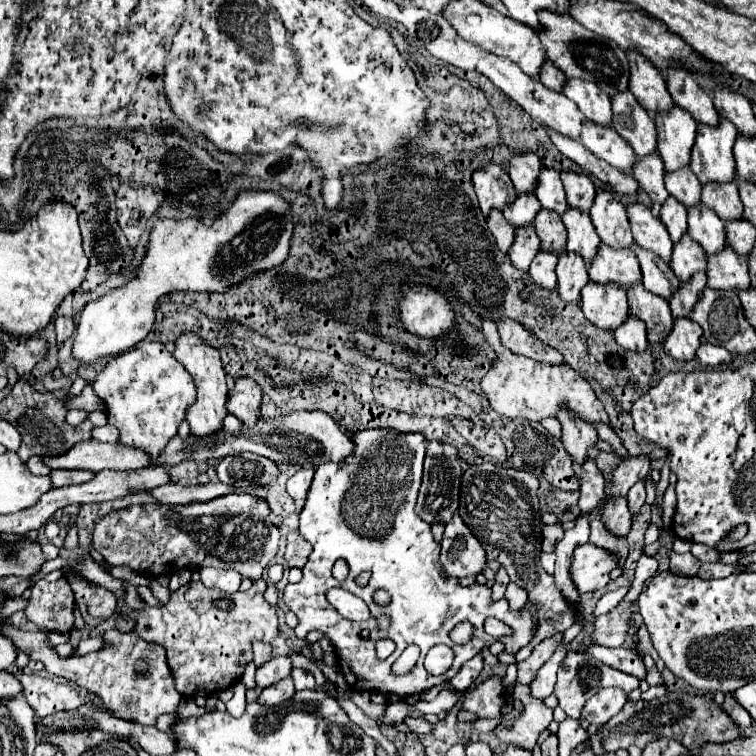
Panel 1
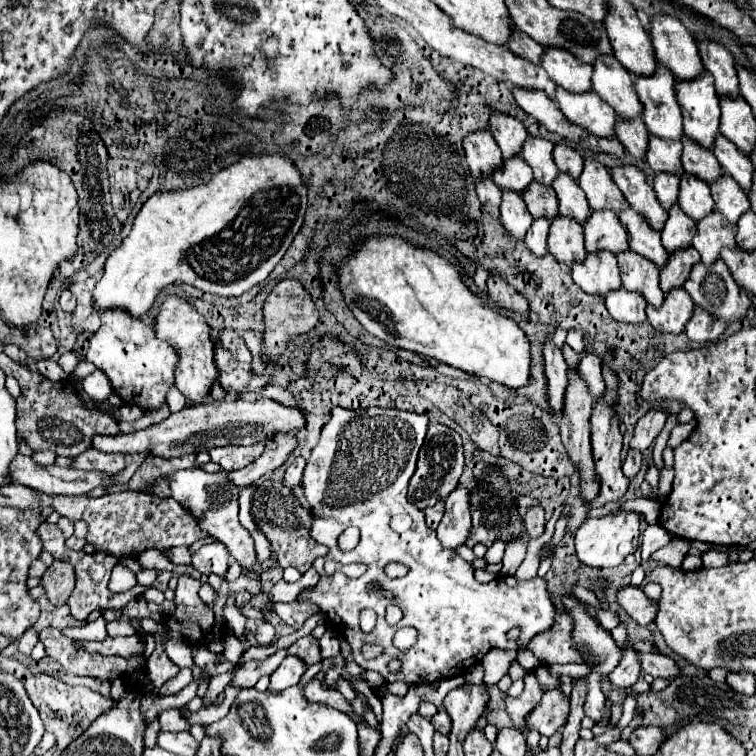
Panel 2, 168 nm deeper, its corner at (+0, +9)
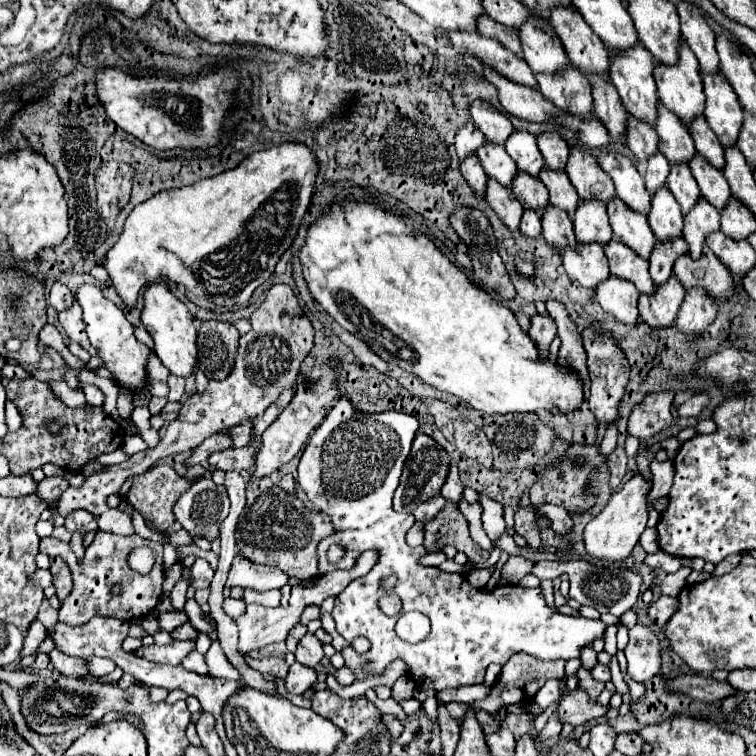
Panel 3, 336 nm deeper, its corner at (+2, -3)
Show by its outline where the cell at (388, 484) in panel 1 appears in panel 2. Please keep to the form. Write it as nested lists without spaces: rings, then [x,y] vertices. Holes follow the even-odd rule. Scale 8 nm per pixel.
[[[334,406],[302,476],[304,496],[314,514],[310,534],[318,544],[328,548],[326,558],[338,560],[340,564],[362,562],[368,566],[362,578],[352,580],[342,572],[328,576],[324,572],[324,562],[314,562],[322,578],[312,592],[302,594],[302,602],[318,604],[330,618],[332,628],[350,642],[354,662],[364,670],[380,672],[386,682],[404,680],[408,684],[432,684],[464,674],[474,664],[482,662],[490,650],[518,650],[536,634],[550,630],[556,622],[556,608],[544,578],[536,576],[520,582],[514,576],[500,576],[488,584],[478,582],[472,564],[462,560],[454,550],[442,548],[436,532],[426,526],[424,512],[408,502],[408,482],[416,470],[416,458],[426,428],[428,418],[416,412],[396,408],[346,410]],[[348,526],[358,526],[360,542],[354,550],[340,552],[336,538],[342,528]],[[392,560],[406,564],[410,572],[404,578],[386,578],[384,566]],[[384,590],[392,590],[396,598],[386,598],[382,594]],[[390,604],[396,604],[404,612],[404,618],[396,626],[388,626],[384,618],[386,606]],[[364,608],[372,608],[378,614],[378,622],[370,634],[362,634],[358,626],[358,616]],[[402,626],[418,630],[416,646],[406,652],[392,646],[392,636]],[[512,628],[520,628],[518,640],[508,638]],[[366,642],[380,644],[384,656],[364,660],[360,648]],[[392,658],[402,662],[402,674],[388,672],[388,662]]]

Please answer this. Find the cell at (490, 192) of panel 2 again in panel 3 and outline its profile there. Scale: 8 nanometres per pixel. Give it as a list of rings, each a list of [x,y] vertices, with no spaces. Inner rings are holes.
[[[468,156],[468,158],[460,164],[460,172],[462,172],[464,180],[470,184],[470,188],[472,188],[478,196],[484,198],[488,176],[486,176],[484,168],[480,168],[480,160],[476,160],[476,156]]]

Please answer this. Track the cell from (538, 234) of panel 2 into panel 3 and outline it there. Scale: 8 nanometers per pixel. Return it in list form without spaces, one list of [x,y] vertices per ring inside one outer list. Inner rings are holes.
[[[524,212],[520,226],[522,226],[520,232],[524,236],[530,236],[530,238],[540,236],[540,214],[538,212]]]

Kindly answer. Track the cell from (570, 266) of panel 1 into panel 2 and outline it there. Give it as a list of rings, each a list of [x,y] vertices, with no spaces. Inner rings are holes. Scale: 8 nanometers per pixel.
[[[556,216],[550,222],[548,252],[556,260],[570,264],[570,266],[574,262],[582,262],[584,256],[586,256],[582,226],[576,220],[570,220],[566,216]]]

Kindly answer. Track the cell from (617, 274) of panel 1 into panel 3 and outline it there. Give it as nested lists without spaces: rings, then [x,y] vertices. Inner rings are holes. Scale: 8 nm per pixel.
[[[592,200],[592,202],[580,202],[576,212],[574,212],[574,232],[576,232],[576,240],[580,244],[602,244],[606,246],[614,234],[608,222],[608,214],[606,214],[606,206]]]

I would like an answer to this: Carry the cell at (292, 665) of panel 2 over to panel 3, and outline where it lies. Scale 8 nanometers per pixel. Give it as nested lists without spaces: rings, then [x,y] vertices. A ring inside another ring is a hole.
[[[294,662],[284,678],[284,686],[290,694],[302,694],[306,688],[310,688],[316,682],[316,670],[302,666]]]

